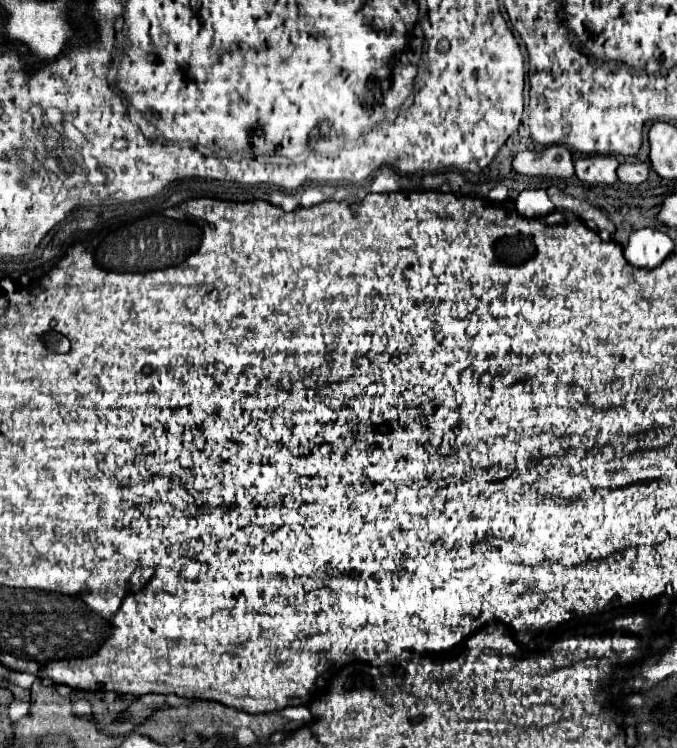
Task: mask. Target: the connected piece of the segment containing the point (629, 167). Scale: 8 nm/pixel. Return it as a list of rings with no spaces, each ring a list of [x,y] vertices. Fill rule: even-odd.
[[[623,163],[623,165],[619,165],[617,175],[619,175],[621,183],[639,185],[639,183],[647,181],[647,177],[649,177],[649,165],[647,163]]]

